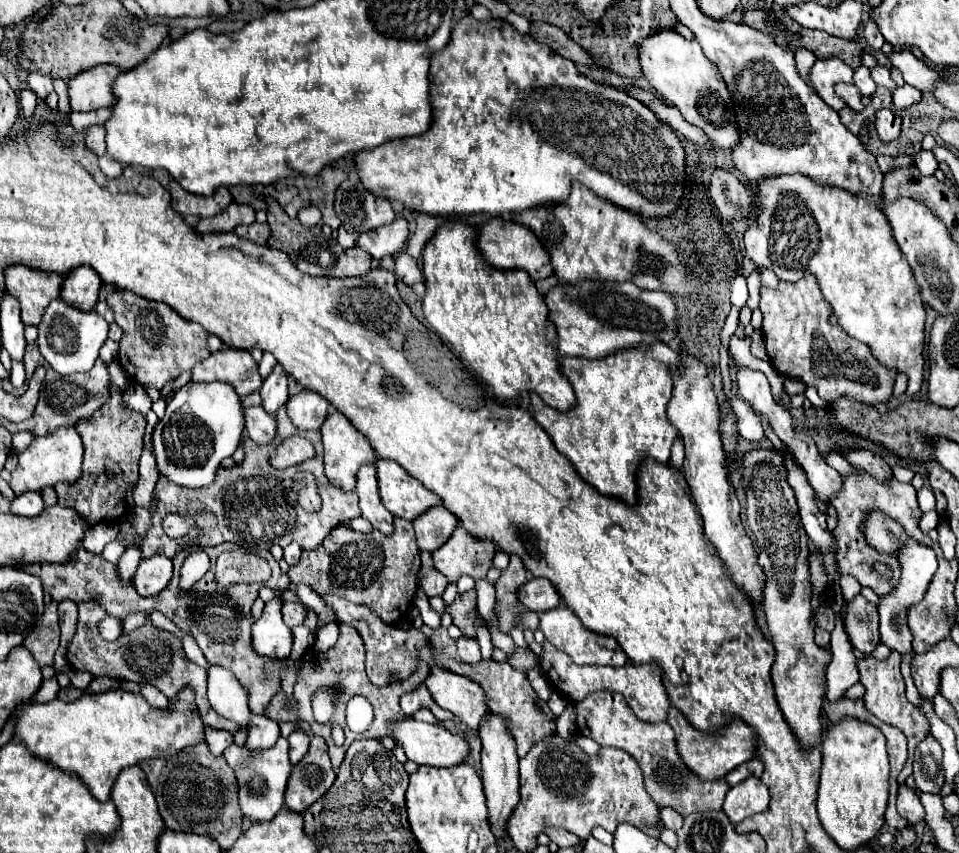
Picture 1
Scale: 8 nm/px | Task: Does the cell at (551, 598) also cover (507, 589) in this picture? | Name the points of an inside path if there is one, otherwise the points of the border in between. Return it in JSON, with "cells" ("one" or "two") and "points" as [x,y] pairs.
{"cells":"two","points":[[523,610],[518,599],[518,591],[525,582],[528,582]]}

